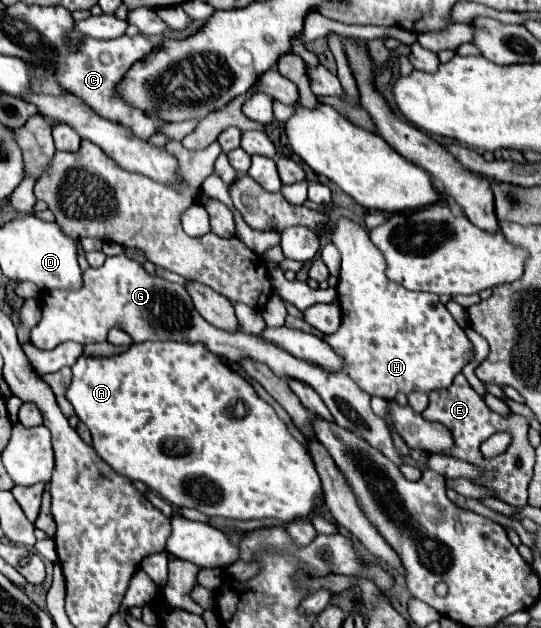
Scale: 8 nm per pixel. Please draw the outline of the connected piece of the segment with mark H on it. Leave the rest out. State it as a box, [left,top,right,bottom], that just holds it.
[325,218,473,400]

